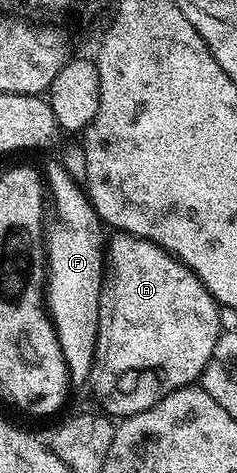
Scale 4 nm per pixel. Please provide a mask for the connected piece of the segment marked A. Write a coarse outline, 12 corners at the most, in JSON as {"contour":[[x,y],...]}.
{"contour":[[109,236],[88,382],[123,419],[201,379],[219,305]]}

